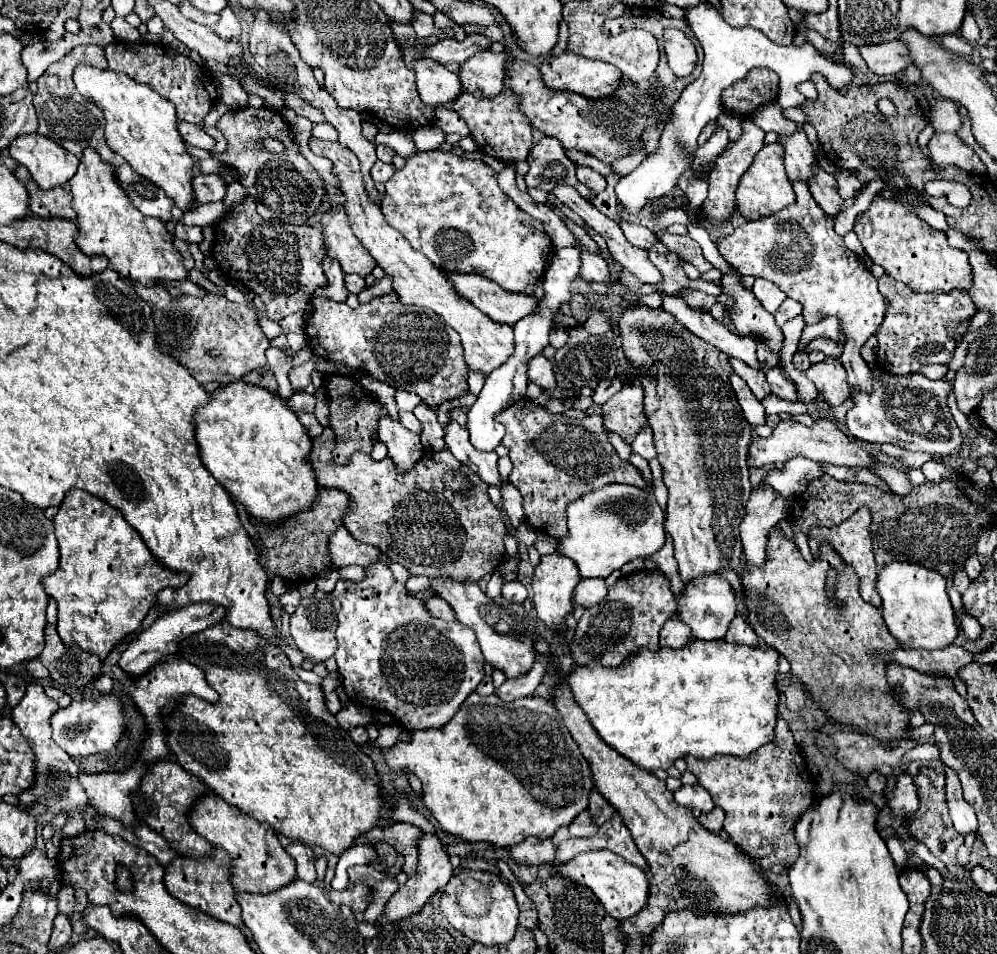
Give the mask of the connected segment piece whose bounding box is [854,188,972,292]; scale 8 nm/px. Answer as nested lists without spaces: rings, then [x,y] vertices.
[[[894,188],[892,192],[896,198],[884,198],[876,194],[870,208],[854,224],[854,232],[858,234],[858,240],[862,242],[870,260],[884,266],[894,280],[908,284],[914,292],[950,292],[954,288],[968,290],[972,280],[968,254],[960,248],[948,246],[944,232],[934,230],[904,206],[902,200],[910,198],[908,188]]]

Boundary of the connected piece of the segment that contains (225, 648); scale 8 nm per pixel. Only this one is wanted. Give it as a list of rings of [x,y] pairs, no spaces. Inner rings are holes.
[[[220,622],[212,628],[206,628],[204,632],[198,632],[186,640],[182,640],[180,644],[180,650],[178,654],[182,654],[188,662],[200,666],[206,674],[206,680],[208,684],[220,694],[220,700],[216,704],[208,704],[206,700],[200,700],[196,696],[188,696],[182,704],[182,708],[176,708],[174,712],[170,712],[166,718],[164,718],[164,724],[168,728],[168,746],[176,758],[176,762],[180,762],[180,766],[186,770],[186,772],[192,772],[196,778],[200,778],[214,794],[218,794],[220,798],[224,798],[228,804],[240,808],[246,816],[250,818],[256,818],[258,822],[266,822],[276,834],[284,834],[286,838],[290,840],[298,840],[298,842],[304,842],[308,846],[316,844],[316,846],[322,846],[328,854],[332,856],[340,856],[344,850],[352,848],[356,844],[356,840],[378,826],[380,818],[384,818],[384,814],[390,812],[390,806],[382,794],[382,778],[378,776],[376,772],[376,766],[374,762],[370,760],[370,756],[366,756],[364,752],[360,752],[360,748],[352,742],[348,730],[342,730],[336,722],[336,718],[330,714],[330,710],[326,708],[324,704],[324,692],[322,692],[322,686],[316,686],[316,684],[306,684],[298,678],[298,674],[294,672],[288,656],[274,644],[268,644],[266,640],[262,640],[260,636],[256,636],[256,632],[252,630],[240,630],[240,628],[234,628],[226,622]]]

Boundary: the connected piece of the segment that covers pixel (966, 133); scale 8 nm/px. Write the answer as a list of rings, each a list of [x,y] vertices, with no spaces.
[[[960,108],[958,112],[960,112],[960,116],[962,116],[962,128],[960,128],[958,136],[962,138],[962,142],[966,142],[968,146],[972,146],[976,152],[980,152],[980,148],[976,148],[976,146],[980,146],[980,144],[976,144],[976,138],[972,136],[972,126],[970,126],[970,120],[968,120],[966,110],[964,110],[964,108]]]

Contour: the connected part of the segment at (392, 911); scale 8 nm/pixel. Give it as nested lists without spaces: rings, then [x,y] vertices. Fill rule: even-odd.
[[[426,834],[422,838],[422,842],[420,842],[420,862],[418,862],[416,874],[412,878],[408,878],[408,882],[404,886],[400,886],[390,896],[390,900],[384,906],[384,912],[382,912],[380,920],[384,920],[384,922],[396,922],[396,920],[404,920],[406,916],[414,916],[416,912],[420,912],[430,902],[430,896],[436,890],[440,890],[442,886],[446,886],[446,882],[452,878],[452,874],[454,874],[454,868],[452,868],[448,856],[444,854],[440,840],[436,836],[432,836],[432,834]]]

